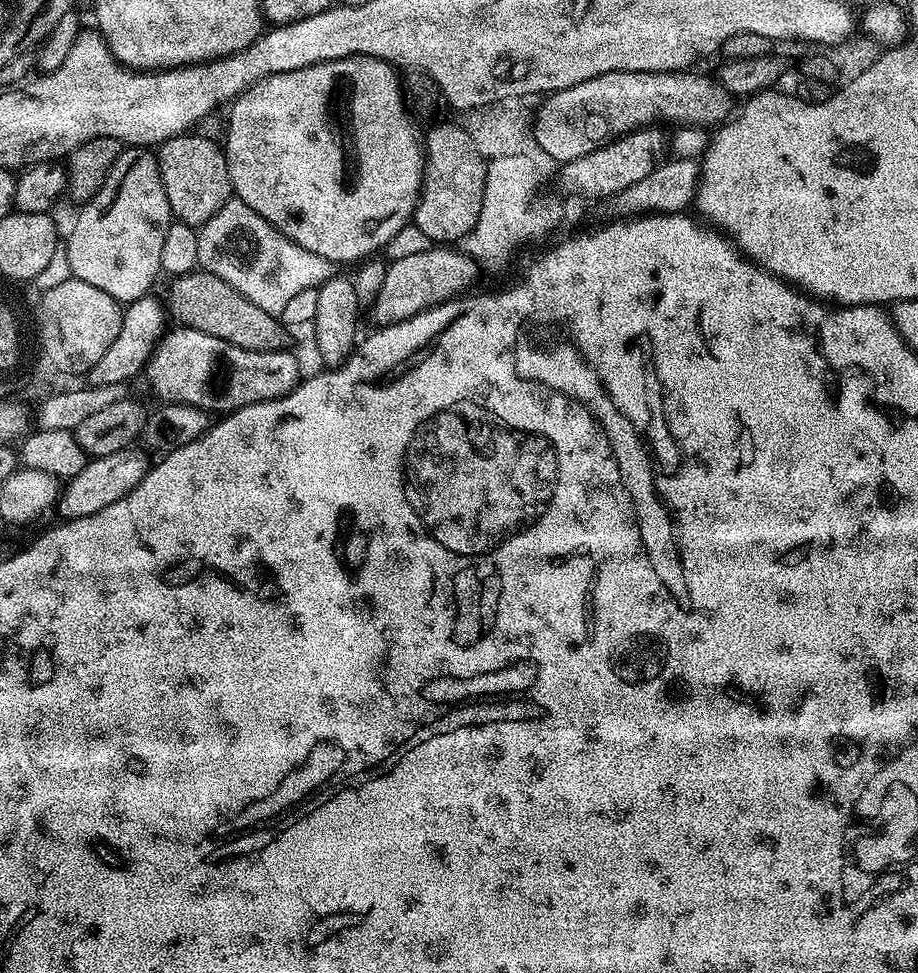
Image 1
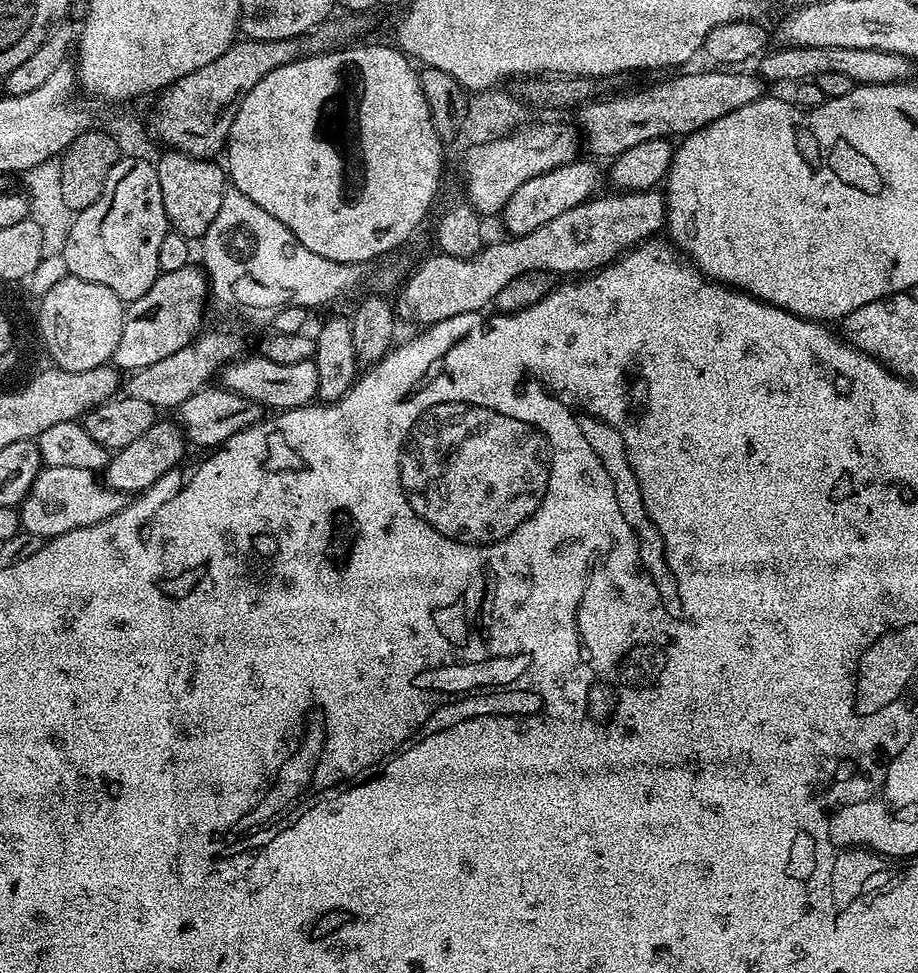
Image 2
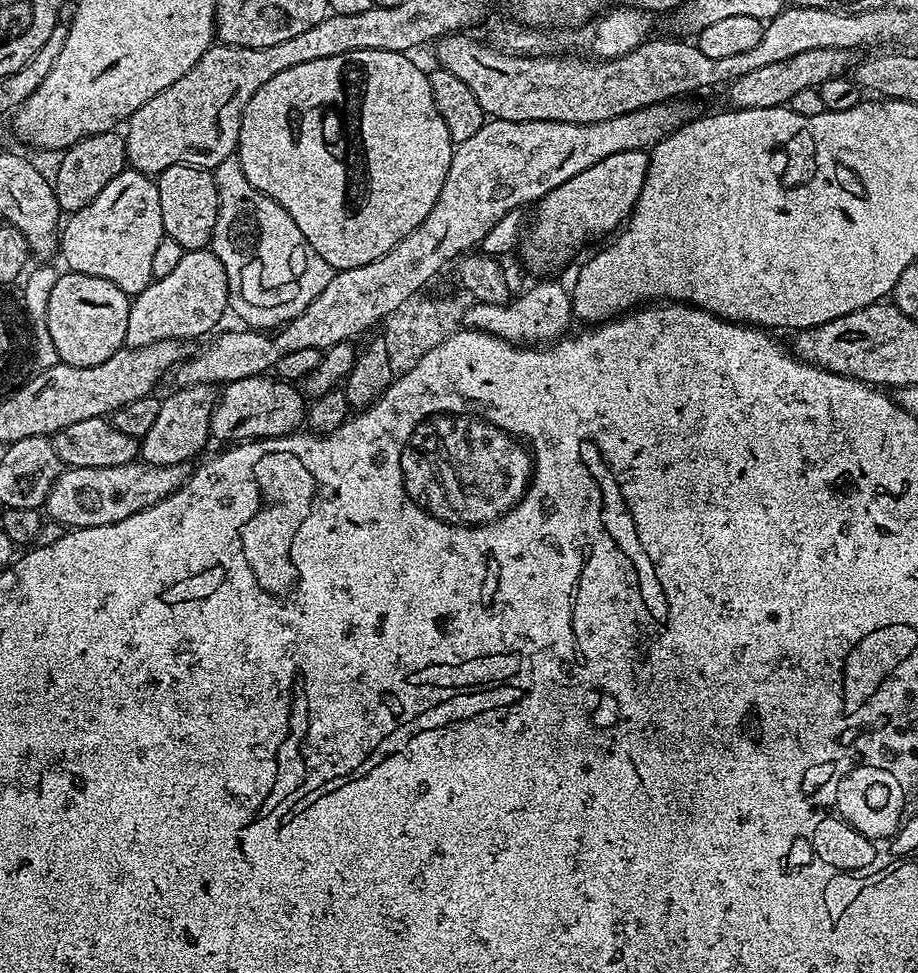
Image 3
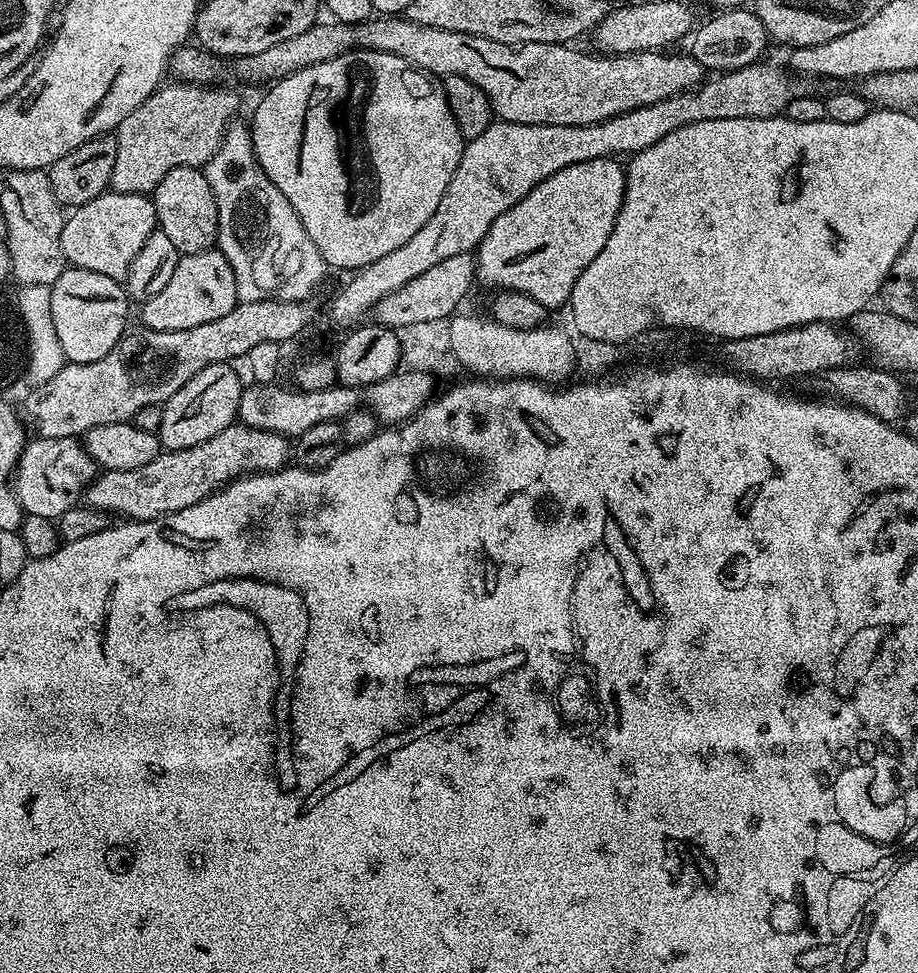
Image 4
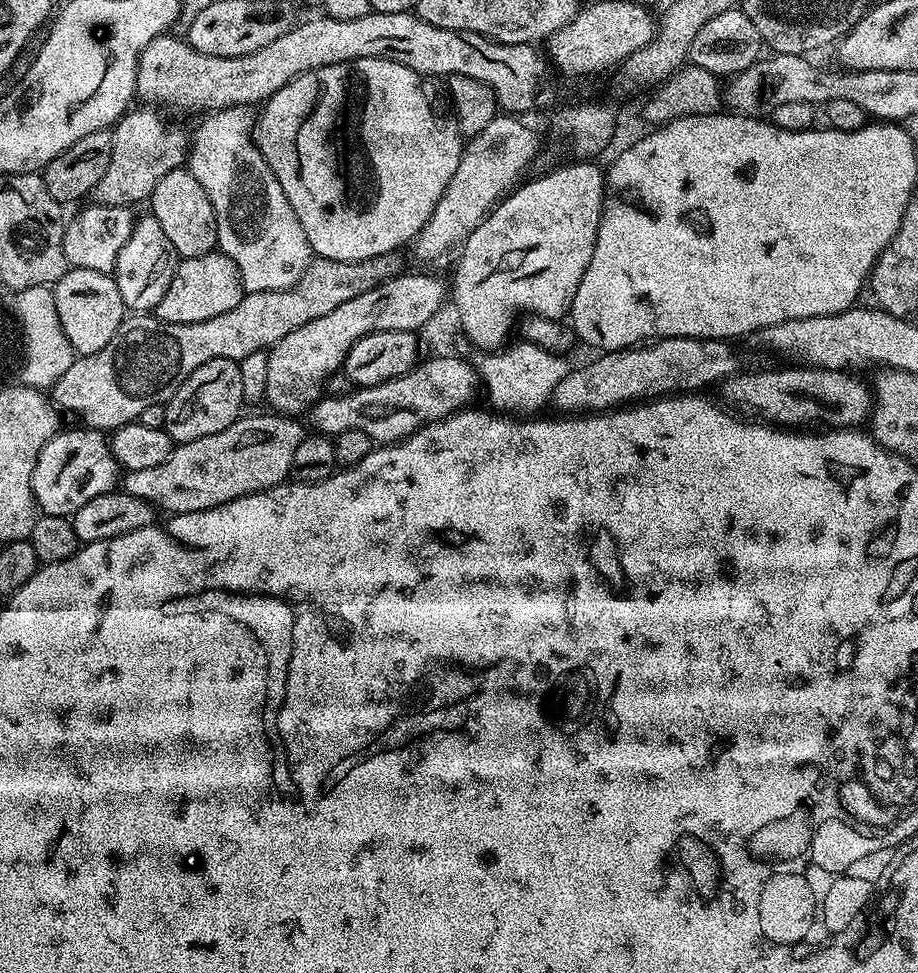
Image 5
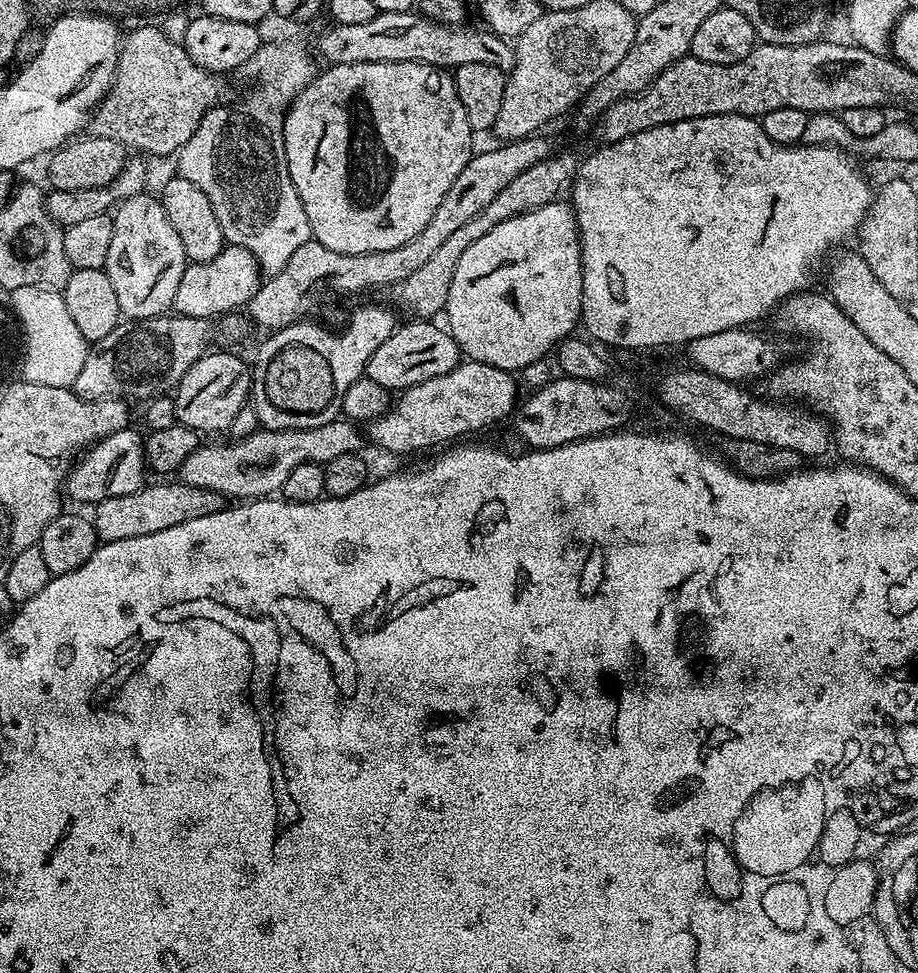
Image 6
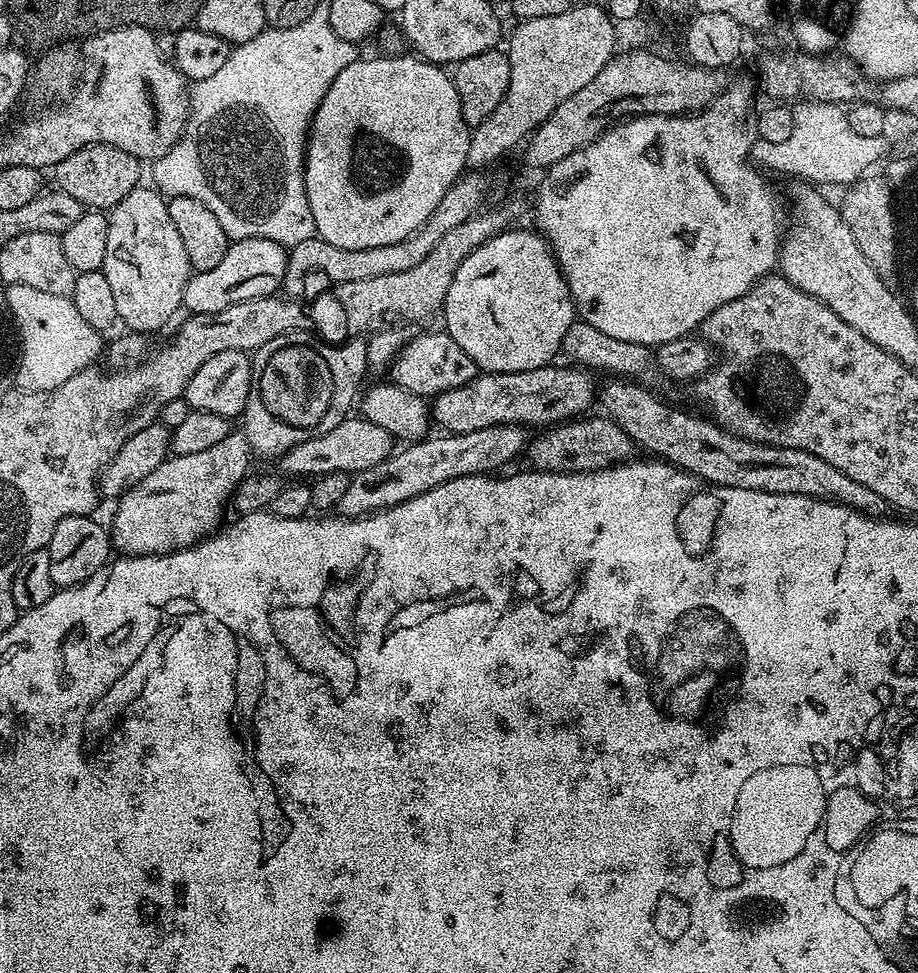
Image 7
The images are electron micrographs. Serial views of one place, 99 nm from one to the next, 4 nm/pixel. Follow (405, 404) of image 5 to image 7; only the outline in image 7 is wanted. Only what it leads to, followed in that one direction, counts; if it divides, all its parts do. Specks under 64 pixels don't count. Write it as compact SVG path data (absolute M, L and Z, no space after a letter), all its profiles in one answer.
M549 366L538 370L526 370L525 372L484 372L476 375L466 386L458 386L454 390L446 390L431 401L430 411L432 419L437 425L441 424L445 433L469 432L470 430L482 430L486 426L498 426L499 424L519 424L521 426L533 426L532 424L546 424L555 426L561 422L571 421L587 413L588 407L594 404L598 396L598 384L591 371L579 366L567 366L568 368L556 368Z

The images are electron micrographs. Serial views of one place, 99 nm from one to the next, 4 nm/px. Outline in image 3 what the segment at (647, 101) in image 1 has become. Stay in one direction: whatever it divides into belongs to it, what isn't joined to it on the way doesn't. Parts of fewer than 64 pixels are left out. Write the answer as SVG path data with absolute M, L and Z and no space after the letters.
M843 48L838 50L806 50L806 54L794 54L794 58L782 58L782 62L770 62L770 66L761 66L759 70L750 70L750 74L742 74L738 79L727 85L728 100L733 109L737 108L779 108L787 105L794 94L807 88L819 88L822 82L826 82L835 76L845 75L848 68L849 53Z

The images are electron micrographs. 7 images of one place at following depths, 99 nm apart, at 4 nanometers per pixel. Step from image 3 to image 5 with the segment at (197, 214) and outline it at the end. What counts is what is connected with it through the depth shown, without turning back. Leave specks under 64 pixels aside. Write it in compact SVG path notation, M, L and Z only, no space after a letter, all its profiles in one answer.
M187 167L170 170L170 174L158 181L150 197L151 204L150 215L158 222L158 226L162 226L162 234L170 238L170 246L174 246L177 257L189 260L217 251L218 222L214 206L210 206L210 198L206 190L202 190L202 182L198 182L198 178L194 178Z

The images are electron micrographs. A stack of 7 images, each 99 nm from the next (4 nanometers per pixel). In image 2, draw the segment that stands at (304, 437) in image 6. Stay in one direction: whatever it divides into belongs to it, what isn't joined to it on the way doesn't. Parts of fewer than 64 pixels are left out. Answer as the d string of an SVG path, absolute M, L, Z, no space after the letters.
M71 466L41 467L34 486L30 486L26 498L18 505L20 527L25 532L45 538L61 536L82 526L94 526L118 514L124 509L125 503L125 493L109 488L107 483L98 479L95 472L77 470Z

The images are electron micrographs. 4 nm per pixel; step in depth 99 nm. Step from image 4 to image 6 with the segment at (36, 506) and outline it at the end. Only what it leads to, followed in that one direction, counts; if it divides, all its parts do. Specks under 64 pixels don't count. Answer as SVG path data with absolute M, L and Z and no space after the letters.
M132 426L123 428L91 445L71 465L66 477L67 495L69 492L80 504L95 506L106 498L118 498L122 494L134 494L138 489L145 487L144 436L141 433L136 433L134 428Z

